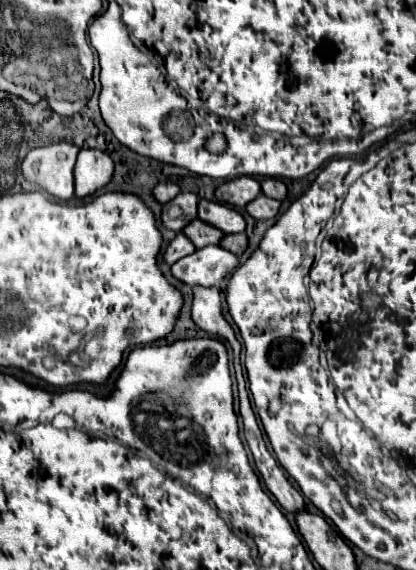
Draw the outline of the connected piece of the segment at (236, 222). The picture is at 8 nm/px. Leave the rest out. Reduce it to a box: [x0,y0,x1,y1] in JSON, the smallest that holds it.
[198,199,246,233]

